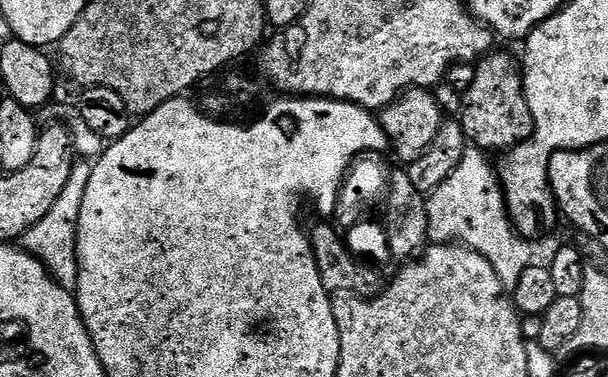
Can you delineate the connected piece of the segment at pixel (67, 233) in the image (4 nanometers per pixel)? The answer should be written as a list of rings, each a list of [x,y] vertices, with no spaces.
[[[76,159],[70,170],[70,177],[63,190],[56,198],[54,206],[39,222],[26,230],[23,237],[25,251],[31,253],[35,259],[45,263],[45,269],[51,273],[55,280],[62,286],[73,290],[77,287],[77,275],[79,274],[79,262],[77,261],[77,227],[79,226],[79,210],[83,210],[83,194],[87,194],[87,182],[91,182],[91,170],[93,164],[90,161]]]

